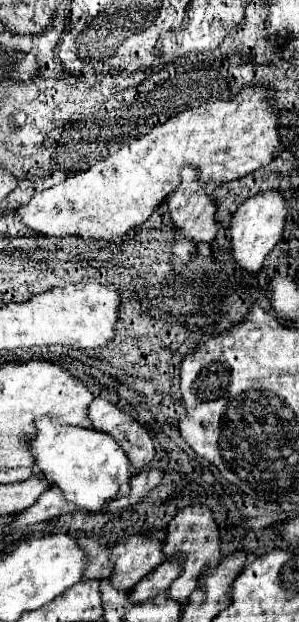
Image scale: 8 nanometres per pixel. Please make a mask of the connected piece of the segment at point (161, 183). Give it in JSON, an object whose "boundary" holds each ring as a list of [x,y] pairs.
{"boundary":[[[246,86],[246,88],[242,90],[242,94],[240,94],[238,98],[234,98],[234,100],[230,100],[230,102],[204,104],[204,106],[200,106],[200,108],[192,108],[192,110],[186,110],[186,112],[182,112],[182,114],[170,118],[168,122],[164,122],[164,124],[160,124],[160,126],[154,126],[148,134],[144,134],[144,136],[132,140],[130,144],[122,146],[120,150],[108,154],[106,158],[102,158],[102,160],[100,160],[98,164],[94,164],[92,168],[88,168],[88,170],[84,170],[84,172],[80,172],[80,174],[76,174],[76,176],[70,176],[70,178],[66,178],[62,184],[52,186],[52,188],[48,188],[48,190],[44,190],[44,192],[36,194],[26,206],[20,206],[20,208],[16,210],[16,214],[20,214],[20,218],[22,218],[22,222],[28,226],[28,230],[32,230],[32,232],[38,234],[38,236],[46,236],[46,238],[50,238],[50,236],[52,236],[52,238],[78,236],[78,238],[90,240],[90,242],[100,242],[100,240],[104,240],[104,242],[115,242],[122,234],[126,234],[128,230],[132,230],[132,228],[136,228],[136,226],[140,226],[140,224],[144,224],[144,222],[148,220],[148,216],[154,212],[154,208],[156,208],[160,202],[164,202],[166,196],[180,184],[180,170],[182,170],[184,166],[194,166],[194,168],[196,168],[196,180],[200,182],[200,186],[218,186],[218,184],[224,184],[224,182],[232,182],[232,180],[236,180],[236,178],[242,178],[244,174],[250,174],[250,172],[254,172],[256,168],[266,166],[266,162],[272,160],[278,150],[280,150],[280,142],[278,142],[278,130],[276,130],[276,106],[274,106],[272,100],[266,100],[266,90],[264,90],[262,86]]]}

